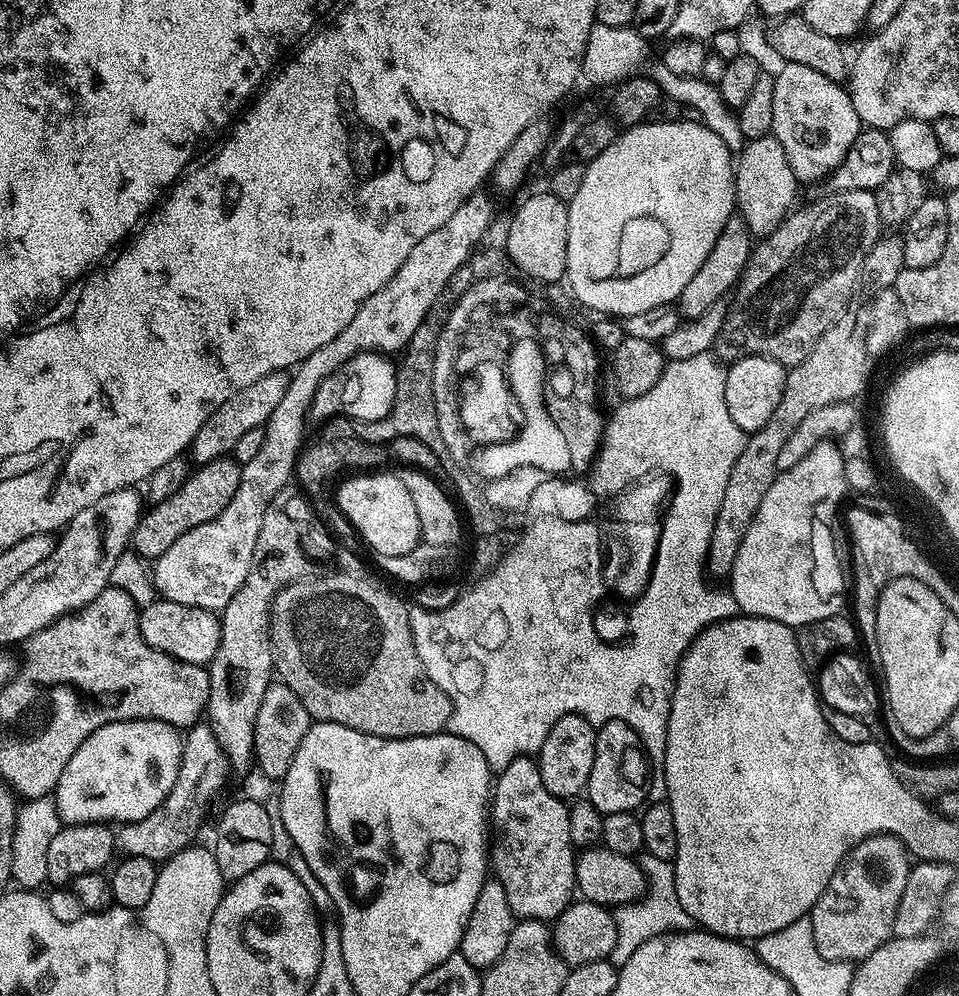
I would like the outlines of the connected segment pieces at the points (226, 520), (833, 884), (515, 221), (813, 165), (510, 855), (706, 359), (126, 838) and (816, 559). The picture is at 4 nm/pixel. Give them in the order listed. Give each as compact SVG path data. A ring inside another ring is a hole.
M484 190L475 192L470 199L462 202L462 206L458 206L458 210L454 210L454 215L444 225L426 234L426 238L410 250L410 258L402 262L398 274L394 274L394 278L390 278L378 294L372 294L366 302L362 302L358 314L350 318L342 334L330 338L326 346L318 346L314 354L296 365L286 394L282 394L282 402L278 402L274 414L270 414L263 426L262 450L258 450L258 455L241 467L238 490L234 498L230 498L226 510L222 510L218 518L210 518L210 522L202 522L202 526L186 530L186 534L182 534L182 538L178 538L178 542L174 542L174 546L170 546L170 550L166 550L166 554L159 556L151 565L152 583L163 599L219 613L226 602L238 594L252 565L262 514L266 514L288 480L290 484L293 479L296 458L306 440L304 424L308 420L308 407L314 402L314 390L318 390L320 383L334 374L338 366L350 362L350 358L360 352L393 354L399 348L399 352L407 349L428 311L437 307L439 300L436 299L445 295L451 276L485 243L484 235L496 216L496 208L488 201L486 193Z
M868 836L853 846L838 866L838 870L834 870L834 878L830 878L826 890L822 890L810 913L814 946L818 954L822 954L822 958L849 962L859 962L874 954L874 950L878 950L878 946L882 946L892 936L894 914L898 910L898 902L902 900L902 890L906 888L909 871L910 852L898 836Z
M541 190L528 196L516 208L512 221L508 224L508 233L504 236L502 248L512 260L512 267L518 273L537 280L540 284L556 284L565 279L566 242L570 238L568 206L559 200L553 192Z
M801 64L779 65L780 73L774 76L774 122L771 135L782 142L786 150L786 162L794 170L794 178L801 185L823 181L831 176L846 156L846 150L862 131L858 114L854 110L848 91L837 81L810 70Z
M519 756L510 766L499 769L490 793L490 868L502 890L506 890L506 902L510 902L513 917L552 922L573 903L577 891L577 853L570 838L568 809L565 801L542 786L540 765L533 757Z
M712 352L697 354L695 358L682 358L681 360L668 360L662 378L646 394L642 394L633 400L624 400L621 408L611 417L607 417L604 425L604 439L600 441L598 455L591 465L591 475L597 478L606 478L610 486L622 486L623 480L629 480L632 472L644 472L644 468L669 468L676 472L680 488L676 492L682 492L688 486L688 502L696 504L696 494L722 494L726 491L726 481L730 479L730 470L734 470L734 462L738 462L738 454L742 454L746 433L742 431L730 418L730 410L726 410L726 368Z
M204 722L195 723L187 729L183 741L178 778L174 778L174 786L168 797L153 812L146 814L146 818L119 825L115 833L115 851L121 857L150 858L163 862L181 852L183 848L189 847L208 816L212 799L223 790L224 783L228 780L228 772L230 773L230 765L218 746L211 727Z
M832 442L814 446L814 450L798 462L798 466L790 466L790 470L780 472L770 490L766 490L766 498L762 498L762 506L758 506L758 514L754 514L750 530L746 530L746 538L742 538L730 577L730 591L743 615L770 618L794 630L822 618L841 615L843 608L840 607L846 604L844 572L840 569L840 556L836 553L836 536L828 523L849 486L844 477L846 456L836 446Z

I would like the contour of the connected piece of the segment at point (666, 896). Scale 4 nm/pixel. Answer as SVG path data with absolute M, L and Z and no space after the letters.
M645 853L639 857L638 863L648 880L648 891L643 900L634 904L622 904L615 909L616 929L618 938L614 942L614 950L611 961L615 968L620 968L626 962L630 962L630 954L642 946L642 942L650 942L650 938L658 938L667 932L687 932L693 927L694 921L686 910L682 910L682 902L678 902L678 890L676 889L676 869L673 861L654 858Z

